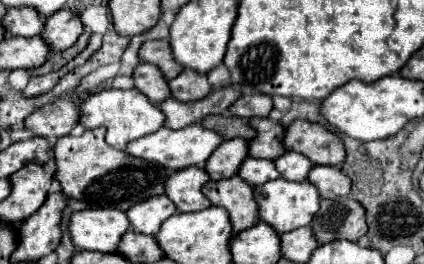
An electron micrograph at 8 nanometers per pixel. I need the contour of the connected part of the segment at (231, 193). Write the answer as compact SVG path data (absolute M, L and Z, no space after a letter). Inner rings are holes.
M240 176L224 178L218 182L210 180L204 186L204 196L214 206L222 206L228 210L234 226L234 234L254 226L260 220L258 204L254 200L254 190Z

